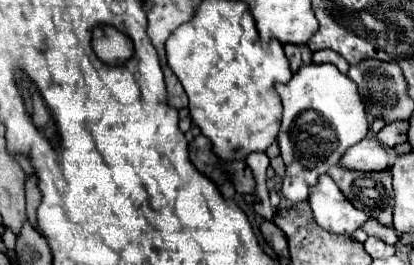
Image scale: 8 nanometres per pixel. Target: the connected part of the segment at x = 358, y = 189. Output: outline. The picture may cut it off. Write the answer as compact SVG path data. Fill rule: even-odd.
M333 166L327 172L347 200L363 210L369 218L375 218L383 226L391 226L393 212L393 188L391 172L351 172L341 166Z

